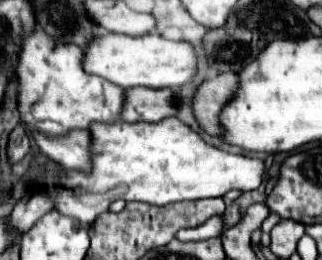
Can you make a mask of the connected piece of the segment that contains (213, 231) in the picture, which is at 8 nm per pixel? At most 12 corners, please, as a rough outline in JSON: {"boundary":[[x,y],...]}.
{"boundary":[[215,215],[195,229],[181,229],[179,241],[219,237],[225,227],[223,215]]}

